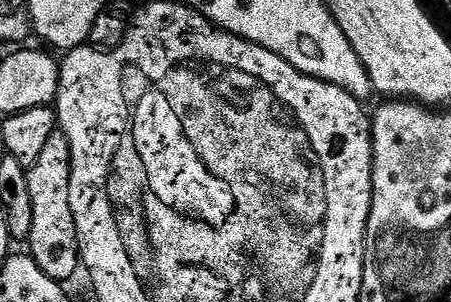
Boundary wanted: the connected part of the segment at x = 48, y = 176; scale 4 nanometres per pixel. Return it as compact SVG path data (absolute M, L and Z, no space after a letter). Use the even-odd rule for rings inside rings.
M61 130L51 133L47 145L39 153L35 165L27 168L27 186L31 192L31 233L28 254L47 277L66 281L81 267L81 254L75 233L75 217L71 217L71 145Z

